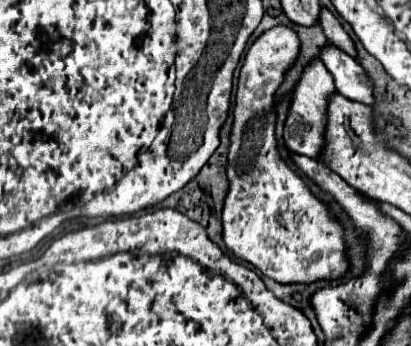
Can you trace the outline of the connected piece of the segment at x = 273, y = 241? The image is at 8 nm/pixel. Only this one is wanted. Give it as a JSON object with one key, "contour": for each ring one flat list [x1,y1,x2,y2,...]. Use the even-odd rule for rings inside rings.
{"contour":[[276,25,272,29,268,29,266,33,262,33,248,49,246,57,244,57,244,63,240,67,240,75,238,75,238,89,236,89,236,103,234,103,234,123,232,123,232,129,230,129,230,147,228,147,228,163,226,163,226,177,228,177,228,193,224,197,224,209,222,209,222,241,226,245,226,249,238,257,238,259,246,259,250,261,256,269,260,269,264,275,268,275,270,279,278,281,278,283,312,283,312,281,318,281,318,279,334,279,334,277,340,277,348,263,344,259,344,241,342,241,342,227,334,221,334,217,330,215,326,203,322,203,320,199,316,199,310,189,306,187,306,183,302,181,300,175,296,175,282,159,280,159,280,153,278,153,278,147,276,147,276,137,274,137,274,125,276,125,276,113,272,109,274,105,274,93,278,89,278,85,282,83,282,75,284,71,292,65,292,61,296,59,298,55,298,37,296,33,286,27,286,25]]}

